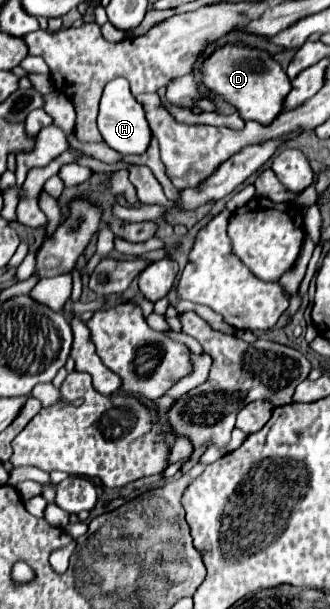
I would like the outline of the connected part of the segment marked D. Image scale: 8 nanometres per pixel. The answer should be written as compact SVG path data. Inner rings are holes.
M224 46L218 48L202 68L204 84L226 98L240 112L244 122L270 124L284 110L286 94L290 92L290 78L280 64L262 50L250 50L246 46Z

